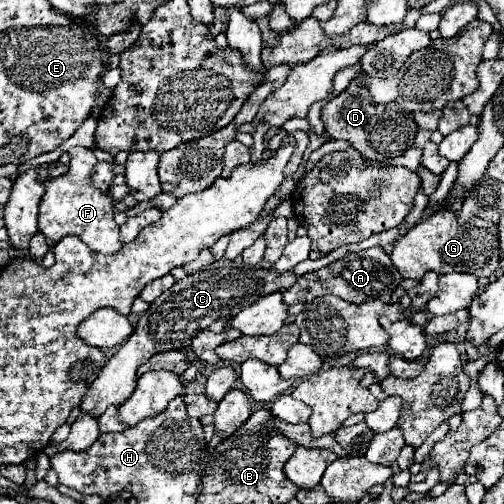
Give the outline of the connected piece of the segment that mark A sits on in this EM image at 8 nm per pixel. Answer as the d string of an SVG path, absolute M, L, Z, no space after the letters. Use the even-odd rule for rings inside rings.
M372 247L366 251L358 251L358 253L346 253L346 257L330 263L328 267L302 275L290 289L284 291L284 303L286 305L308 303L326 293L332 293L350 303L364 303L368 299L380 299L382 303L390 303L390 297L394 289L400 285L400 281L402 281L402 275L394 267L392 259L384 253L384 249Z

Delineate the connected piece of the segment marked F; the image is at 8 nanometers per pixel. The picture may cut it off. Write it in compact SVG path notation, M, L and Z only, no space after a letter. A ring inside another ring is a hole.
M75 146L69 151L71 158L68 175L58 179L48 179L44 183L44 195L39 206L39 231L50 243L58 243L66 235L80 237L90 249L110 255L116 253L122 243L118 235L118 225L112 213L112 199L96 189L91 182L91 175L97 159L92 149Z

